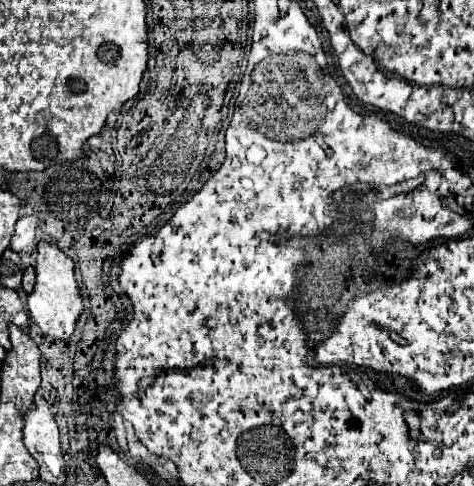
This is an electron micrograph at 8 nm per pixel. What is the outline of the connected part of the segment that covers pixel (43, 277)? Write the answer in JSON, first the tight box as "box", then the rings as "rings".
{"box":[27,241,83,339],"rings":[[[39,241],[35,273],[35,289],[27,297],[27,309],[33,323],[39,325],[39,329],[53,339],[69,339],[75,331],[75,321],[83,309],[81,293],[73,275],[73,261],[57,245]]]}

